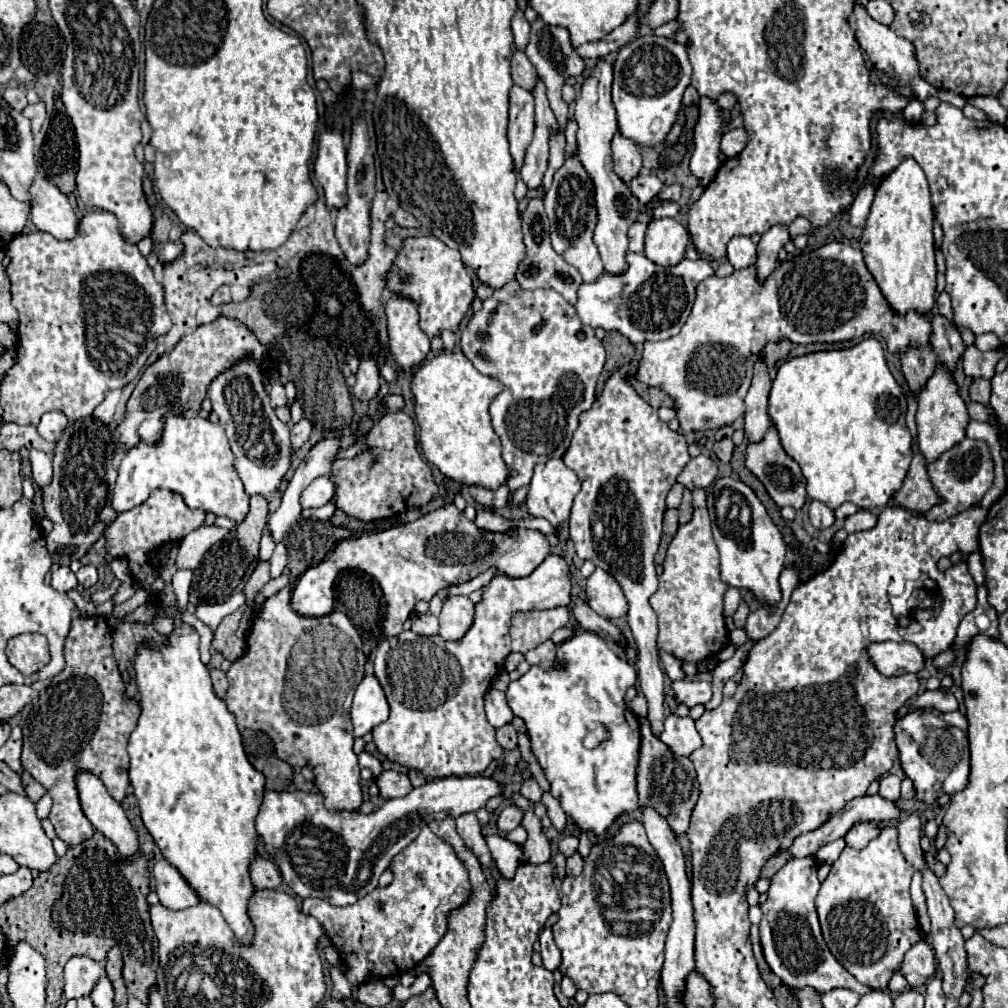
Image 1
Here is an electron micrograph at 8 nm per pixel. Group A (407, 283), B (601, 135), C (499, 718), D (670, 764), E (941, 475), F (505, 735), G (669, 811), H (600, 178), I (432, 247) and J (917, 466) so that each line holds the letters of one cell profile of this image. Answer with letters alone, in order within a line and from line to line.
A I
B H
C
D G
E
F
J

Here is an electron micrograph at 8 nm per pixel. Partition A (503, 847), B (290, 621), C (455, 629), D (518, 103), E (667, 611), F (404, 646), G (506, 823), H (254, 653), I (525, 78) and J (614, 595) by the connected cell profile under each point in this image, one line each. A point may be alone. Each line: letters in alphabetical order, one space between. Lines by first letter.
A
B H
C
D
E
F
G
I
J

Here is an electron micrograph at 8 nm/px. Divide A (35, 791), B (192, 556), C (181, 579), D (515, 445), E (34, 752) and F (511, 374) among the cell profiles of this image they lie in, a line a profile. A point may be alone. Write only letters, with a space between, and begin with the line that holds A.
A
B
C
D F
E

